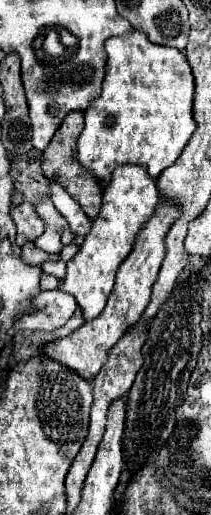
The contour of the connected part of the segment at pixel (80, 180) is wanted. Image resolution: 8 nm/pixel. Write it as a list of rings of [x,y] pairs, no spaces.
[[[73,110],[65,116],[63,124],[59,126],[59,132],[55,132],[51,144],[43,150],[43,174],[51,180],[57,180],[65,186],[65,190],[79,202],[79,206],[83,208],[83,212],[89,216],[89,218],[95,218],[99,214],[99,208],[101,208],[101,184],[99,180],[85,168],[79,164],[79,160],[75,158],[77,154],[77,138],[83,130],[83,112],[81,110]]]

